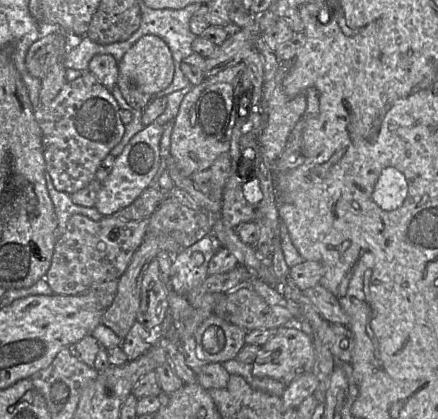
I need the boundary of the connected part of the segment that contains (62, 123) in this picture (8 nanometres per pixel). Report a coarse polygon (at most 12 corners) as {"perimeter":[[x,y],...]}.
{"perimeter":[[89,71],[34,111],[46,171],[71,195],[125,133]]}

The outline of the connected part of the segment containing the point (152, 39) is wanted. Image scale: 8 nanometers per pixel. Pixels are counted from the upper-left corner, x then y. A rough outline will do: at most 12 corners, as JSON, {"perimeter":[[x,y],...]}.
{"perimeter":[[145,35],[119,61],[118,71],[154,95],[171,84],[168,45]]}

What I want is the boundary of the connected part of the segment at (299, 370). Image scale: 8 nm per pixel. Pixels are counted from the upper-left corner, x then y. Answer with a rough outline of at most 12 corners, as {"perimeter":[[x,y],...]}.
{"perimeter":[[286,325],[263,346],[252,374],[288,386],[315,362],[308,332]]}

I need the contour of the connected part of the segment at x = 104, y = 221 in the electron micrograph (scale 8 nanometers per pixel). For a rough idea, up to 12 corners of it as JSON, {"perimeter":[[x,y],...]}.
{"perimeter":[[71,216],[44,279],[80,295],[119,279],[149,219]]}

